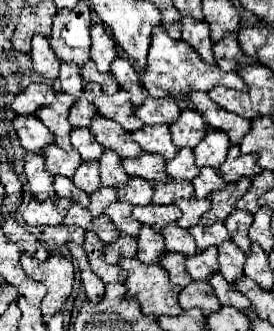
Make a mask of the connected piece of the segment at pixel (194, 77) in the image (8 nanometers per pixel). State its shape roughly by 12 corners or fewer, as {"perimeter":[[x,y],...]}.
{"perimeter":[[152,31],[140,81],[152,97],[246,89],[186,41]]}

